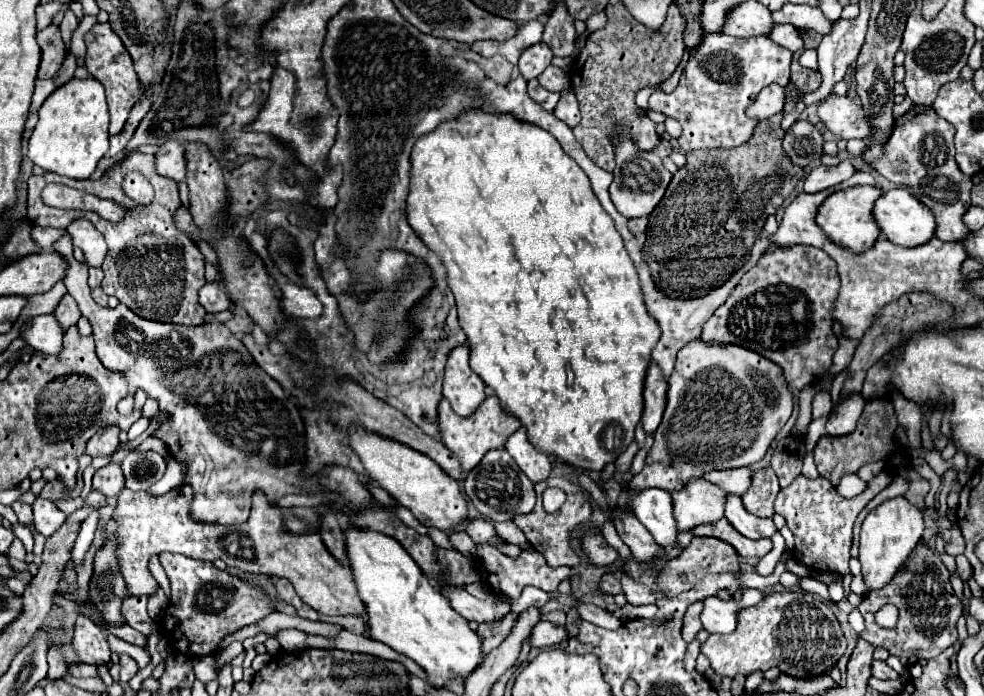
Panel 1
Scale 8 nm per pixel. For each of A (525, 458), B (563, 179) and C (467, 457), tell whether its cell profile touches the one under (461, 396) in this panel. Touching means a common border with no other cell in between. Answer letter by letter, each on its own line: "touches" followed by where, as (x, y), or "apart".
A: apart
B: touches (474, 370)
C: touches (461, 415)

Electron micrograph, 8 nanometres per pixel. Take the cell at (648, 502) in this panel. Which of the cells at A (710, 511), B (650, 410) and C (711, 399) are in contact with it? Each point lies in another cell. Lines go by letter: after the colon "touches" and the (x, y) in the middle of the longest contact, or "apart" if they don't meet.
A: touches (673, 513)
B: apart
C: touches (654, 487)

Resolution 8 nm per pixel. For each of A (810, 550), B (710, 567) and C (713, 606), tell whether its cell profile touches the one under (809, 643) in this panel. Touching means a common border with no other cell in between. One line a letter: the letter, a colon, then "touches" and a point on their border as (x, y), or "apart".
A: apart
B: apart
C: touches (735, 627)

